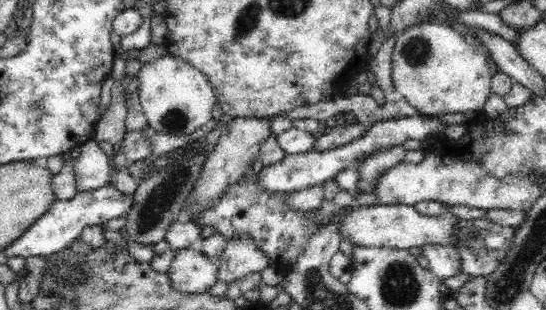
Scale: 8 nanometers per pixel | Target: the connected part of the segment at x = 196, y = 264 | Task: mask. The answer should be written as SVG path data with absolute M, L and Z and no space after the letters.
M198 247L177 250L167 273L172 287L180 293L208 293L219 281L217 260L207 257Z

